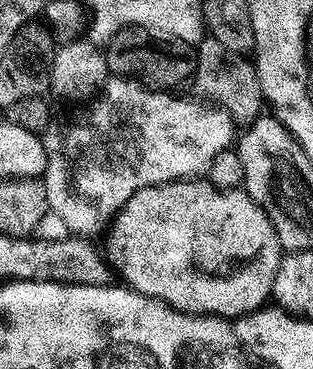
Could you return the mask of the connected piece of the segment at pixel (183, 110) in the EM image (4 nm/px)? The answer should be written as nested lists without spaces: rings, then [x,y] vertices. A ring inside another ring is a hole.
[[[109,75],[102,81],[101,88],[96,96],[86,104],[90,104],[86,109],[81,109],[78,113],[71,114],[70,117],[61,117],[58,121],[57,118],[50,120],[49,126],[41,130],[39,136],[43,147],[47,151],[47,167],[45,168],[43,180],[47,191],[49,212],[59,215],[59,219],[63,219],[63,223],[67,223],[70,234],[89,235],[85,233],[97,232],[100,234],[116,216],[117,212],[127,203],[127,199],[131,199],[131,195],[135,195],[135,191],[139,191],[148,185],[162,185],[168,181],[183,181],[196,178],[208,170],[211,159],[215,159],[215,155],[219,155],[219,151],[230,148],[234,144],[235,132],[233,133],[233,129],[235,130],[235,122],[226,109],[219,109],[216,105],[206,103],[201,99],[188,101],[185,97],[172,97],[173,95],[169,91],[151,89],[132,77]]]

